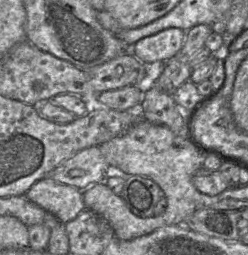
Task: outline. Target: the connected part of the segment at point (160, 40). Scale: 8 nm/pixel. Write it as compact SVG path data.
M167 28L147 36L134 44L134 57L146 66L164 66L181 50L186 32L180 28Z

